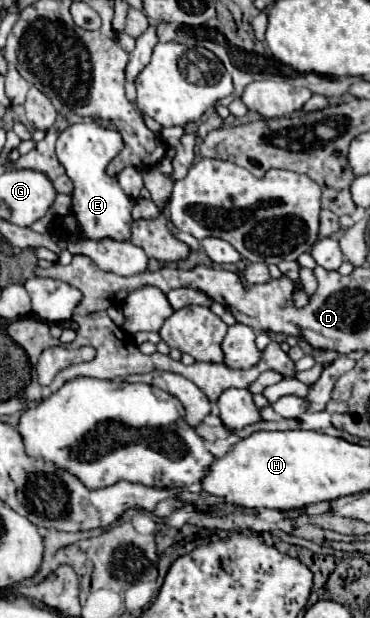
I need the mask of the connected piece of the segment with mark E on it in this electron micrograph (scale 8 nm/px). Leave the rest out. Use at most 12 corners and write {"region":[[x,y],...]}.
{"region":[[73,124],[57,158],[83,234],[131,240],[133,200],[107,164],[121,134]]}

